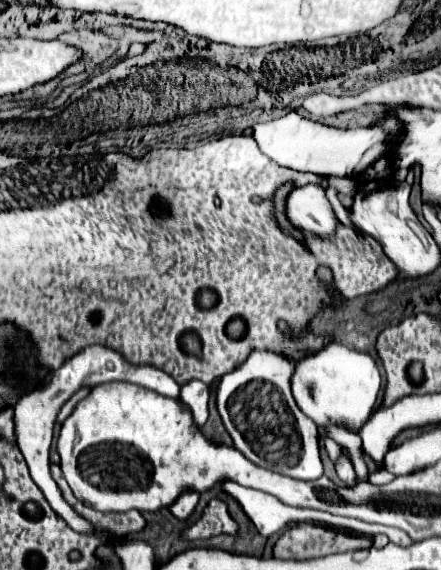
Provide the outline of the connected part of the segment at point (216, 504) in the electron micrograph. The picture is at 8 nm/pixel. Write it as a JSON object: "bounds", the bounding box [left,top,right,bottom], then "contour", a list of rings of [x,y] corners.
{"bounds":[184,499,238,539],"contour":[[[212,499],[206,505],[202,517],[184,531],[184,537],[186,539],[208,539],[208,537],[214,537],[220,533],[236,535],[236,531],[238,531],[238,525],[228,515],[226,503],[222,503],[220,499]]]}

